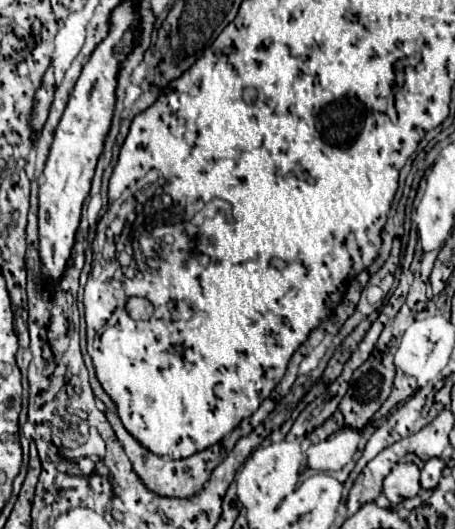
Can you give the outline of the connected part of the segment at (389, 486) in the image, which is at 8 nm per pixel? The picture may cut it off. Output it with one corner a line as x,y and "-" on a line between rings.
397,463
383,481
383,493
391,505
399,505
401,501
415,497
419,491
419,469
415,463

